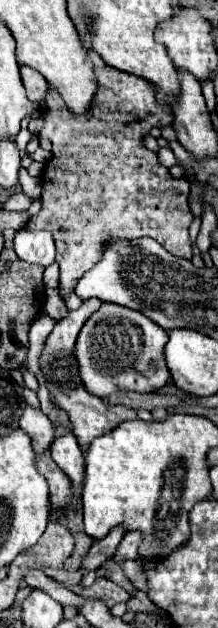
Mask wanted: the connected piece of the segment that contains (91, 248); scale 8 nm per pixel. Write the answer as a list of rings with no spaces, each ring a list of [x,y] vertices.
[[[88,51],[88,59],[96,75],[96,95],[88,113],[76,115],[62,101],[60,93],[50,87],[44,101],[44,127],[38,139],[52,141],[52,159],[46,163],[42,177],[42,211],[30,219],[28,229],[48,229],[56,241],[56,263],[60,265],[60,295],[74,291],[76,281],[100,259],[100,249],[108,237],[138,239],[152,237],[164,249],[176,257],[192,259],[192,243],[188,237],[188,227],[192,223],[192,213],[188,207],[190,183],[188,179],[174,179],[166,167],[158,161],[156,152],[142,147],[140,139],[148,135],[152,127],[164,127],[172,123],[172,111],[168,105],[158,103],[156,89],[150,81],[136,77],[132,73],[114,69],[106,65],[94,51]]]

